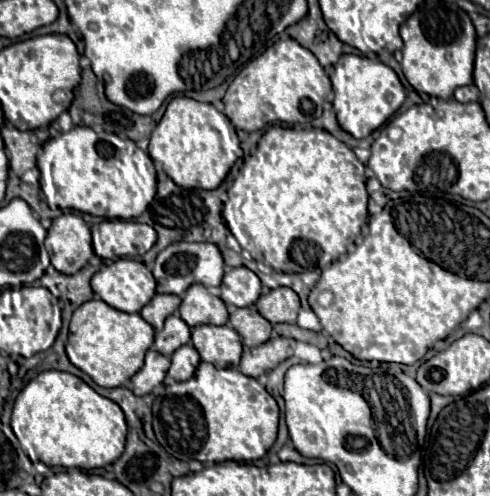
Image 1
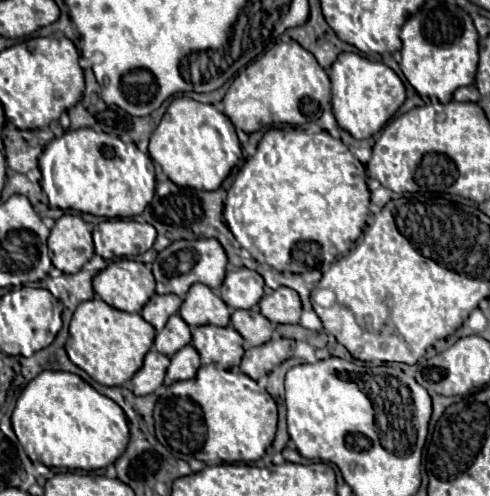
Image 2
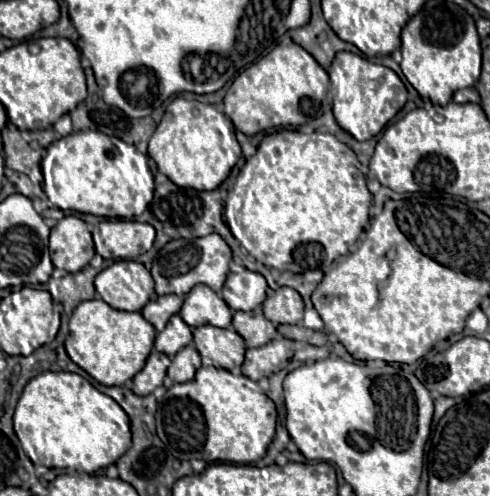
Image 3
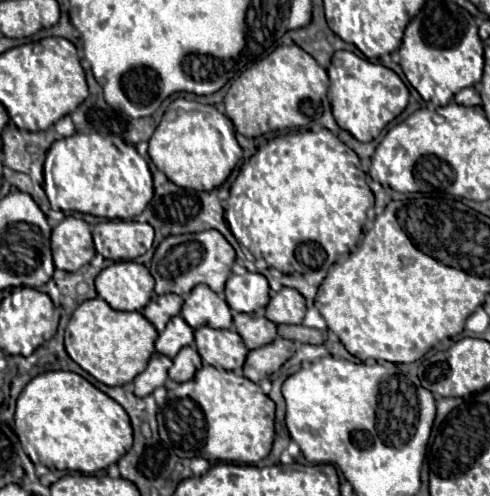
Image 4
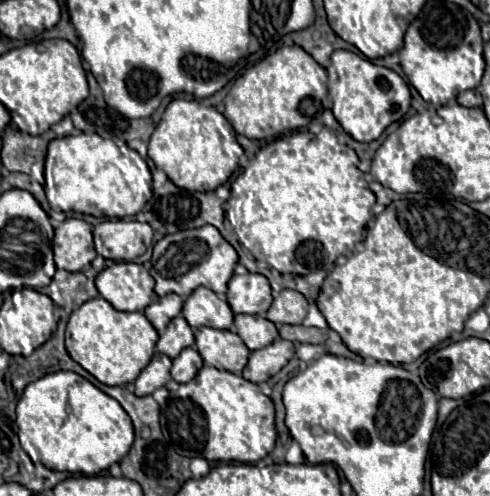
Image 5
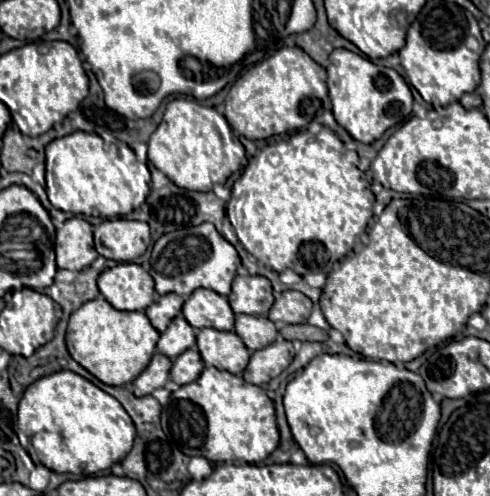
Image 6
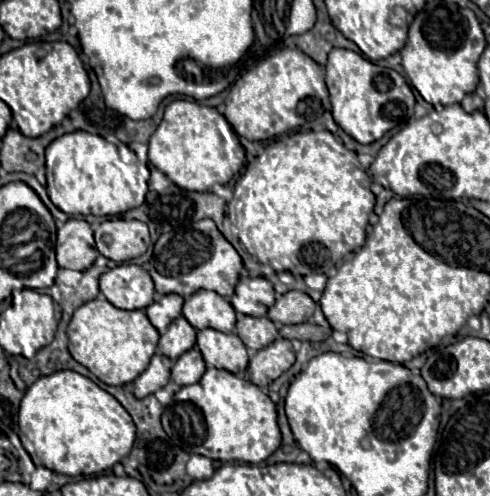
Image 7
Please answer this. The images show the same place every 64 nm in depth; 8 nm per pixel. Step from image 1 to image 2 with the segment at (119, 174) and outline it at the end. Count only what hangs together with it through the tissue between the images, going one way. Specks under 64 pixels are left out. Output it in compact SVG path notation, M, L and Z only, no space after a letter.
M92 128L68 130L64 132L64 136L50 142L48 148L44 148L44 156L40 156L40 172L42 172L40 186L50 200L52 208L78 210L81 213L104 216L104 218L138 216L150 204L154 196L154 184L156 184L154 162L150 160L148 154L140 152L132 142L126 144L118 136L106 132L94 132Z

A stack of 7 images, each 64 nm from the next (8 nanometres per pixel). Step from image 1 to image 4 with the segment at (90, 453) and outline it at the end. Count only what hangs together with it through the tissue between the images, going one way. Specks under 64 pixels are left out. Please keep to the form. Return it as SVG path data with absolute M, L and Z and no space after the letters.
M64 370L40 374L26 384L26 388L22 390L16 402L16 428L20 428L26 434L26 438L32 442L32 446L40 456L40 462L46 468L56 468L56 470L94 474L118 462L132 446L132 426L126 410L116 400L112 400L96 386L92 386L86 378Z

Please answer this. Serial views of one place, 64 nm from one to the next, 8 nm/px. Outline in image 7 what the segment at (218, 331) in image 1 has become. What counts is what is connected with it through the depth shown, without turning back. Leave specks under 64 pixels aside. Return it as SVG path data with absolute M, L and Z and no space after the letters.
M212 328L198 330L198 348L206 364L228 370L238 378L244 376L248 368L248 350L236 334L224 334Z

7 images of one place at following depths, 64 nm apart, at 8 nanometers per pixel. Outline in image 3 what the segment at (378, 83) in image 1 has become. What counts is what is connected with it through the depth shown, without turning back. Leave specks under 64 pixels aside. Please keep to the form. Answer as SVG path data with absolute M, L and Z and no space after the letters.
M338 52L330 70L332 111L340 128L350 132L356 140L364 142L380 134L380 130L402 110L408 92L398 74L386 66L374 64L364 56L352 52Z

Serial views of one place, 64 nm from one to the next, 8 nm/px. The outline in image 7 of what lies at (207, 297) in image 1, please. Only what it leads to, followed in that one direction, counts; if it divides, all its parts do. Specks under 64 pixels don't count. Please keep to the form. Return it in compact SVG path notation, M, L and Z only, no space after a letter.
M200 290L186 298L182 314L198 330L214 328L220 332L232 332L236 324L236 312L232 304L216 292L208 290Z

